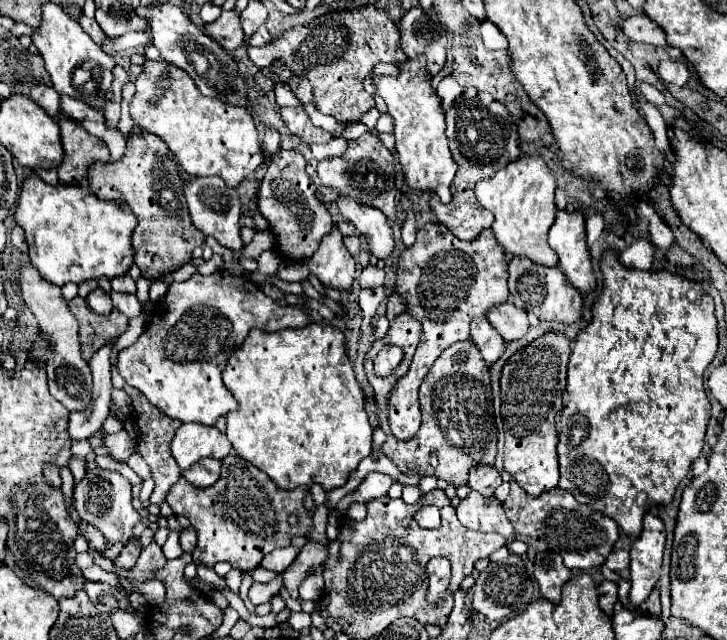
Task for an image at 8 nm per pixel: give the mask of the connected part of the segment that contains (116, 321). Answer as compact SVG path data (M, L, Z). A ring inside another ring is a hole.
M75 297L67 305L69 305L69 311L75 315L75 319L79 321L85 361L89 361L93 353L97 353L103 345L109 345L127 329L129 319L117 309L113 309L109 315L97 315L87 307L83 297Z

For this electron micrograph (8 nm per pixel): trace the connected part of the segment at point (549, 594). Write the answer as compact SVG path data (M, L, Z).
M539 553L535 557L535 579L539 583L541 597L557 605L561 601L561 587L571 579L571 571L563 565L561 555Z

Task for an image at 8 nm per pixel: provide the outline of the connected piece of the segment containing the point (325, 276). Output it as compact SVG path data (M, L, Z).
M335 229L321 239L321 245L307 261L307 267L325 287L339 291L349 289L355 279L355 259L347 255L343 235L339 235Z

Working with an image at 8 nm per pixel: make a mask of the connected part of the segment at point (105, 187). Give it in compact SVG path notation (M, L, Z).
M131 133L127 139L127 155L119 163L99 163L89 169L89 185L93 193L103 201L121 201L137 215L135 229L135 265L143 277L151 279L173 265L185 265L191 261L191 251L205 241L205 235L193 225L183 203L183 181L177 171L177 163L171 161L169 147L155 135Z

